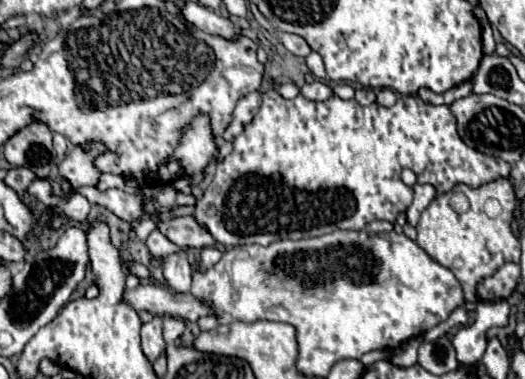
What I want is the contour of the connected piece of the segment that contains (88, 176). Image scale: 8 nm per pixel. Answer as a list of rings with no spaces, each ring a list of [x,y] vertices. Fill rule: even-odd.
[[[91,144],[91,152],[85,152],[83,146],[75,146],[71,150],[71,154],[65,156],[65,160],[57,166],[57,178],[51,182],[53,184],[53,192],[57,196],[65,196],[61,192],[59,180],[67,178],[71,182],[73,188],[79,186],[95,186],[99,180],[99,170],[93,166],[93,158],[97,154],[101,154],[105,148],[101,144]]]

